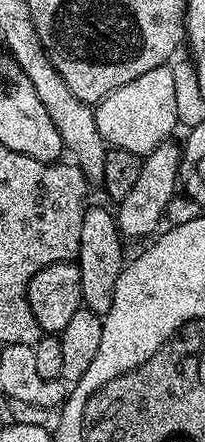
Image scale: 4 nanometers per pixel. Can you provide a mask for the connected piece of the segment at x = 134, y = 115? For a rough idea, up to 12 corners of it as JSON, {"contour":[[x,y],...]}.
{"contour":[[169,65],[94,108],[106,144],[146,156],[178,126]]}

